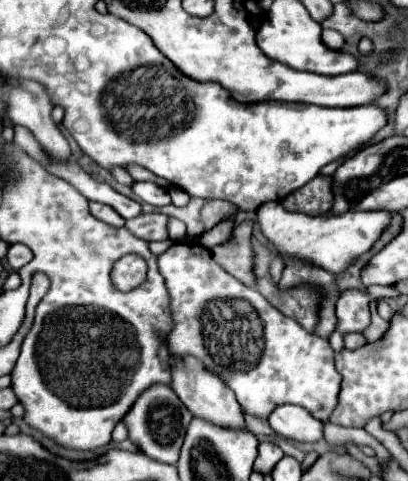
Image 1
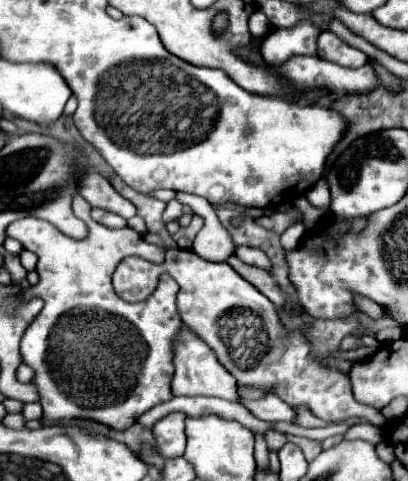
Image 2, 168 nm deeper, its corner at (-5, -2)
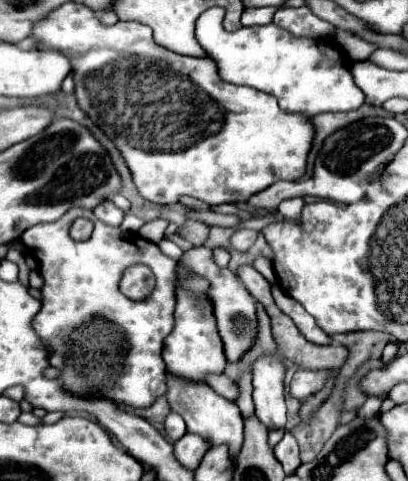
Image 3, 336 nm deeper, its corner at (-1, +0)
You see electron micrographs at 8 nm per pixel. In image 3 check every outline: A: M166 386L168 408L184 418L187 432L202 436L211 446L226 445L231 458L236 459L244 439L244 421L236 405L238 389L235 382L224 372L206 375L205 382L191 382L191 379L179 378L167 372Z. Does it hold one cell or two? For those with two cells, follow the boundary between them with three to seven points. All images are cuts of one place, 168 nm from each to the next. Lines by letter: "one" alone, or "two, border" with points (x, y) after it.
A: two, border (205, 381), (217, 394), (235, 401)

